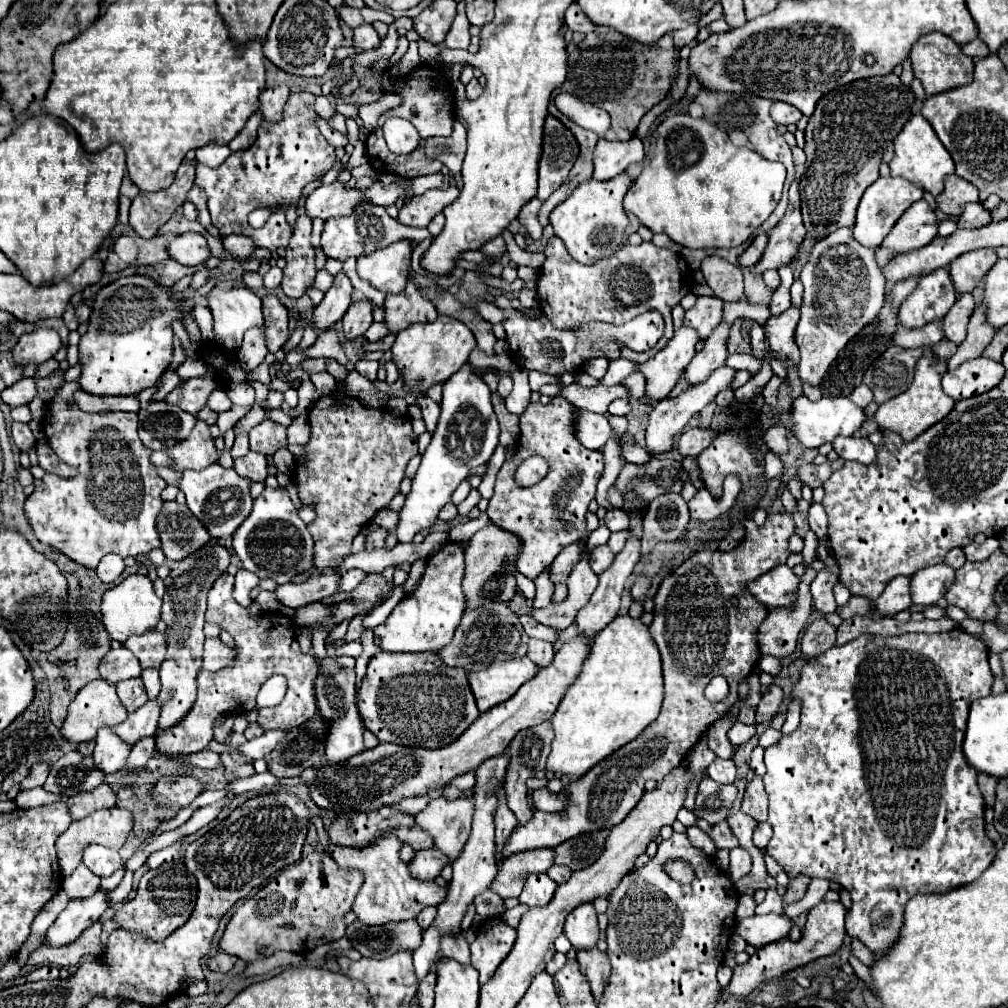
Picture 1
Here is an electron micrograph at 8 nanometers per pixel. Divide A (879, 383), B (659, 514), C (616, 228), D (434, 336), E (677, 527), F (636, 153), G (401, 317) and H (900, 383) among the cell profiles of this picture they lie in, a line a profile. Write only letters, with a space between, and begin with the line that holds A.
A H
B E
C
D
F
G

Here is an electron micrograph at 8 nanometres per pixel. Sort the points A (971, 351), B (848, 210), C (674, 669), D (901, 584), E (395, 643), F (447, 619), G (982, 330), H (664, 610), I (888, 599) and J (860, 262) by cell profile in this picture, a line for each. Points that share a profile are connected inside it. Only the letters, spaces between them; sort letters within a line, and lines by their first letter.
A G
B
C H
D I
E F
J

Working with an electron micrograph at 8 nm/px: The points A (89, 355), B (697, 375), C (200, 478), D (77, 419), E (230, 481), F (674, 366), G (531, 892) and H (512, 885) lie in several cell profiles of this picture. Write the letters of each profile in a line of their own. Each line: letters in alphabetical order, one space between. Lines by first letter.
A
B
C E
D
F
G
H

